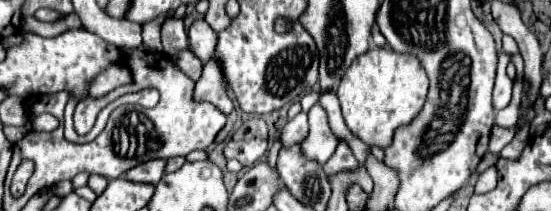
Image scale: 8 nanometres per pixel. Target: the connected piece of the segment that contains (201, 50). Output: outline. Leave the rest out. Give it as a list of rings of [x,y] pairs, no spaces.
[[[196,20],[190,30],[188,30],[188,40],[190,40],[190,50],[200,58],[202,64],[206,64],[216,50],[216,32],[206,24],[206,20]]]

